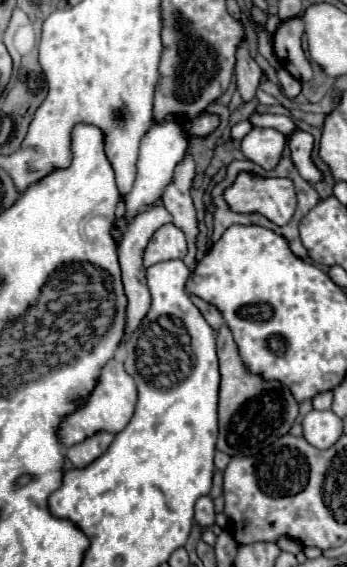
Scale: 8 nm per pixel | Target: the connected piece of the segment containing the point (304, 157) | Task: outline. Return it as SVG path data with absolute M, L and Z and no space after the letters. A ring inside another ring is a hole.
M299 129L299 133L295 133L295 137L289 137L289 147L291 147L291 157L293 157L293 163L299 171L299 175L309 183L323 181L323 173L315 167L315 163L311 159L313 135Z

